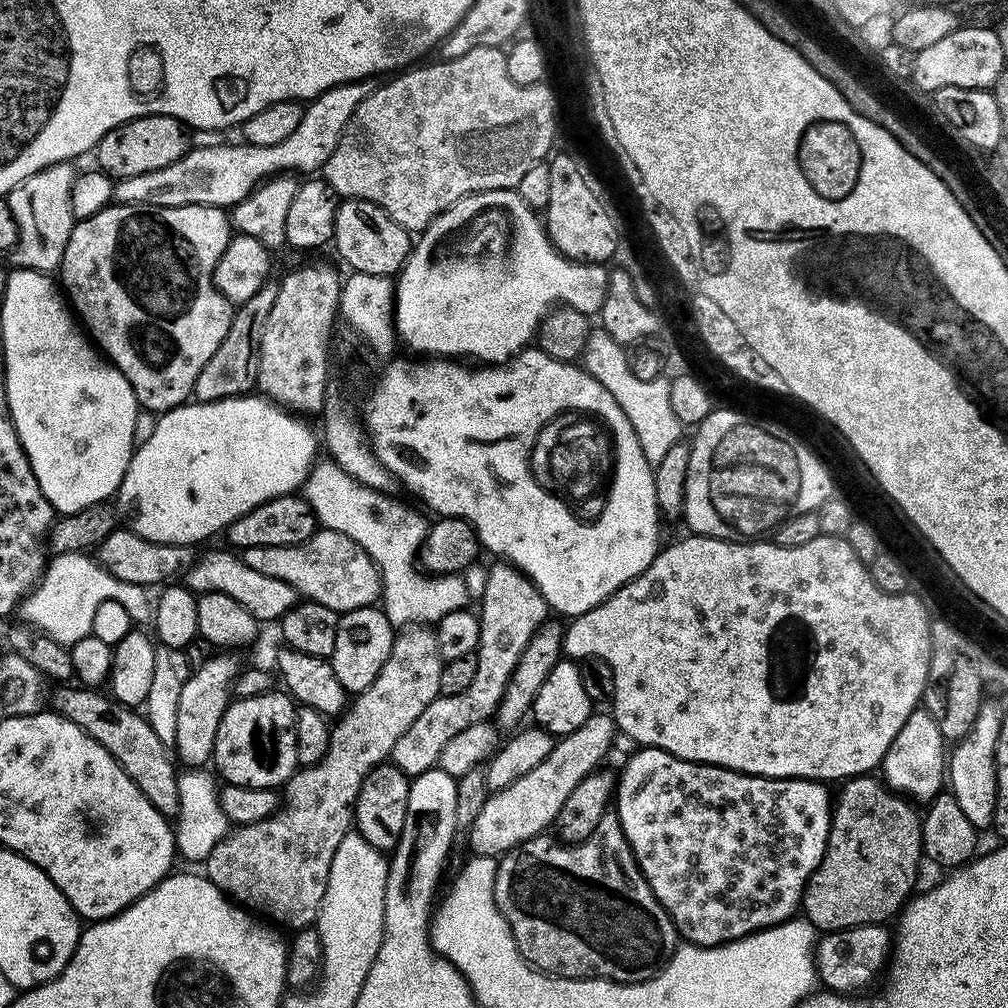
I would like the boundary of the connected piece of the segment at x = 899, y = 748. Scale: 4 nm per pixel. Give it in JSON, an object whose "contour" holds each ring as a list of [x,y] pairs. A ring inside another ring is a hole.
{"contour":[[[922,706],[906,718],[906,726],[898,730],[898,738],[886,750],[882,765],[882,779],[893,792],[913,801],[933,800],[946,784],[946,741],[938,722]],[[884,772],[884,773],[883,773]],[[921,800],[921,801],[920,801]]]}

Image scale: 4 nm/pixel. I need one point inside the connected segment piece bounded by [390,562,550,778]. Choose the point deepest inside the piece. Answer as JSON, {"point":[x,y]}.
{"point":[512,609]}

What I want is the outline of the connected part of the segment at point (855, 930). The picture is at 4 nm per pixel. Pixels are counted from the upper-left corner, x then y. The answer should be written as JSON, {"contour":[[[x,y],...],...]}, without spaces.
{"contour":[[[863,924],[841,932],[826,932],[817,939],[815,958],[819,983],[829,992],[860,994],[864,987],[885,971],[894,947],[894,936],[884,924]]]}

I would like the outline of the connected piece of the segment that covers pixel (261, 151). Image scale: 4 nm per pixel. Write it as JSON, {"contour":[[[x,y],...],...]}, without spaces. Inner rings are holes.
{"contour":[[[355,80],[349,84],[339,84],[326,90],[320,96],[307,101],[302,122],[282,142],[274,146],[254,146],[244,142],[240,144],[212,144],[209,148],[189,147],[188,153],[178,162],[170,162],[170,166],[162,166],[162,170],[149,170],[147,174],[134,174],[134,178],[117,180],[114,184],[114,200],[117,204],[145,204],[146,206],[210,206],[231,210],[238,202],[242,202],[252,191],[265,180],[277,174],[316,174],[323,169],[325,162],[334,154],[334,146],[342,138],[342,130],[348,120],[358,110],[358,106],[366,99],[374,87],[372,80]]]}

